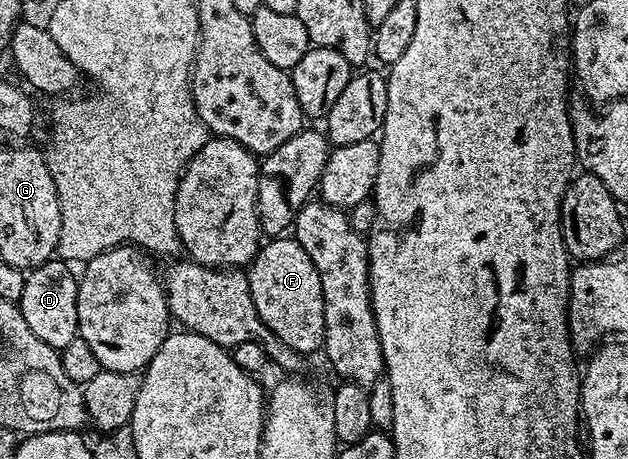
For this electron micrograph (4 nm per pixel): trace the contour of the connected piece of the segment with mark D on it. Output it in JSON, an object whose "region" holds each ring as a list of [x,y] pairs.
{"region":[[[59,259],[47,261],[31,270],[25,276],[22,299],[18,302],[22,319],[30,326],[30,331],[42,339],[51,349],[61,350],[80,332],[78,327],[78,277],[71,273],[69,266]]]}

